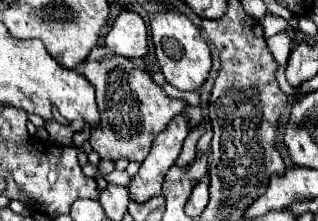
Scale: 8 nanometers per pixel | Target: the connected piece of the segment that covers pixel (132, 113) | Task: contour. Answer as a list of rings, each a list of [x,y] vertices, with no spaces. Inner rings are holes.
[[[104,57],[100,63],[86,61],[84,77],[96,89],[100,125],[90,131],[90,145],[102,159],[128,159],[142,163],[154,137],[162,133],[176,115],[186,115],[190,119],[190,131],[196,129],[204,119],[200,107],[190,107],[182,99],[166,97],[166,93],[152,81],[150,73],[134,67],[134,63],[126,57]]]

